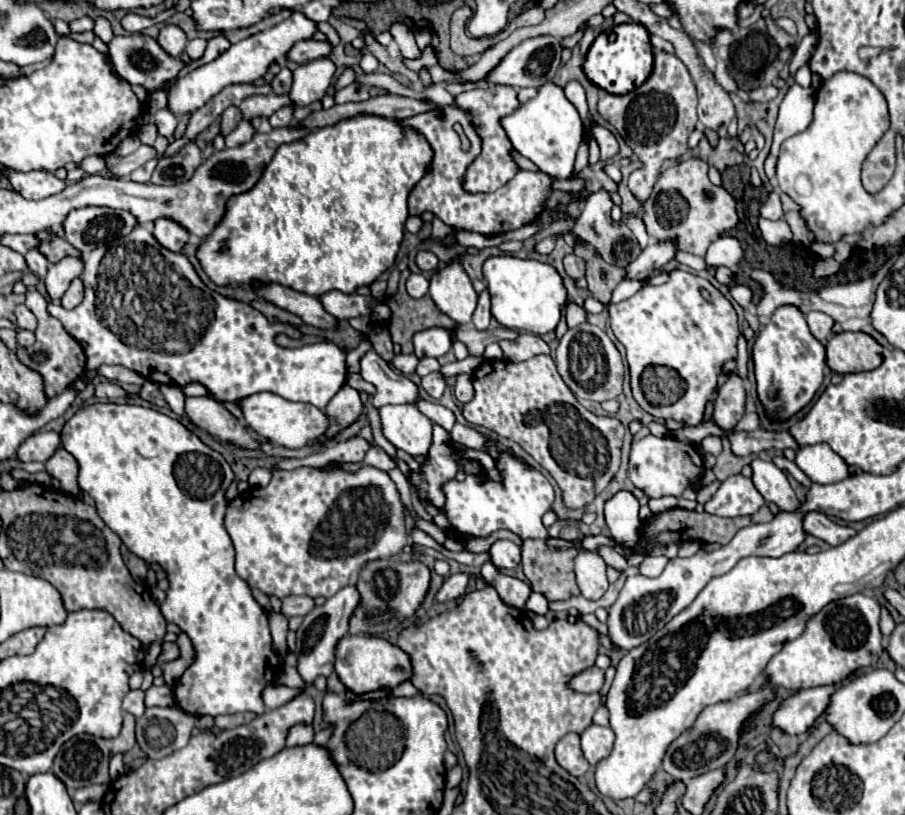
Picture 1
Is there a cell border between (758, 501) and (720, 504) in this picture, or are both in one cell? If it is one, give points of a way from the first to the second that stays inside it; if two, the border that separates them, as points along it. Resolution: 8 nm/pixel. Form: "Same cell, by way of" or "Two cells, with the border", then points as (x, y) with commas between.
Same cell, by way of (732, 488), (722, 492)

